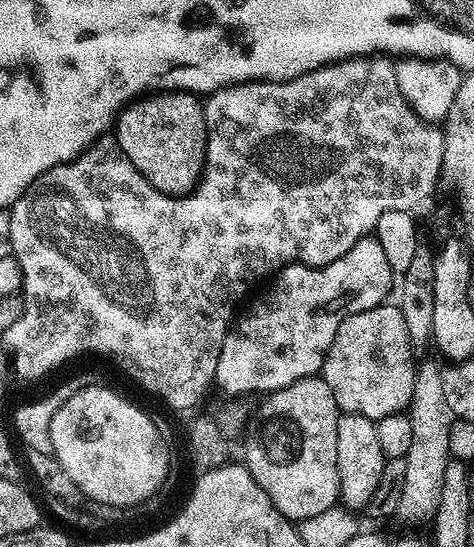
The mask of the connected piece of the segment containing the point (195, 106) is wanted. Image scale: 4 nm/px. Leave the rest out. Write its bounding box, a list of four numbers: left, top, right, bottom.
[114,90,208,196]

